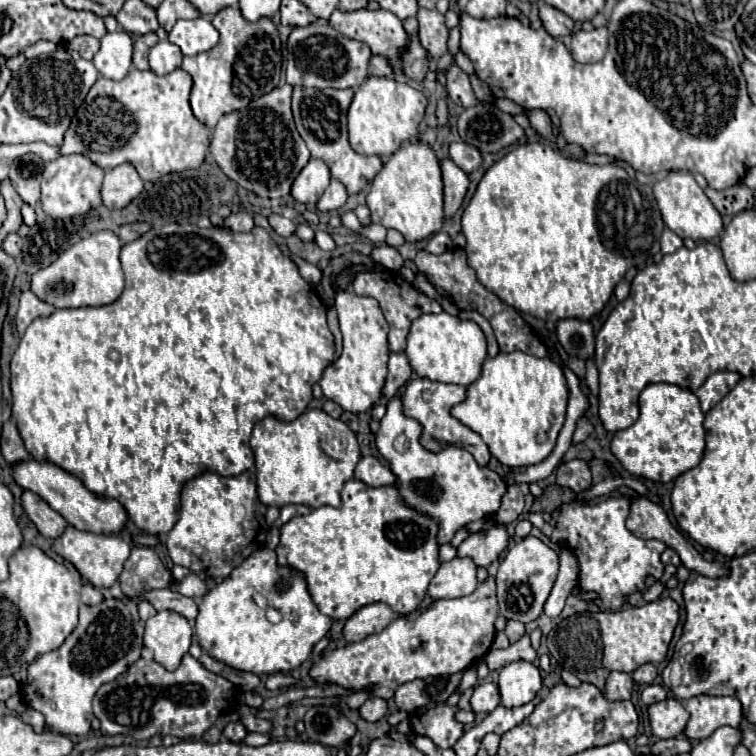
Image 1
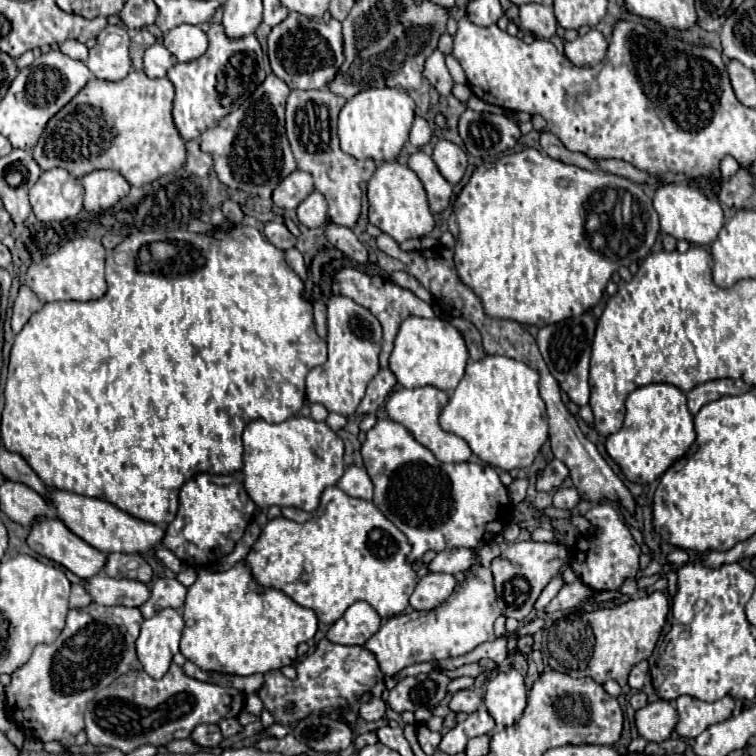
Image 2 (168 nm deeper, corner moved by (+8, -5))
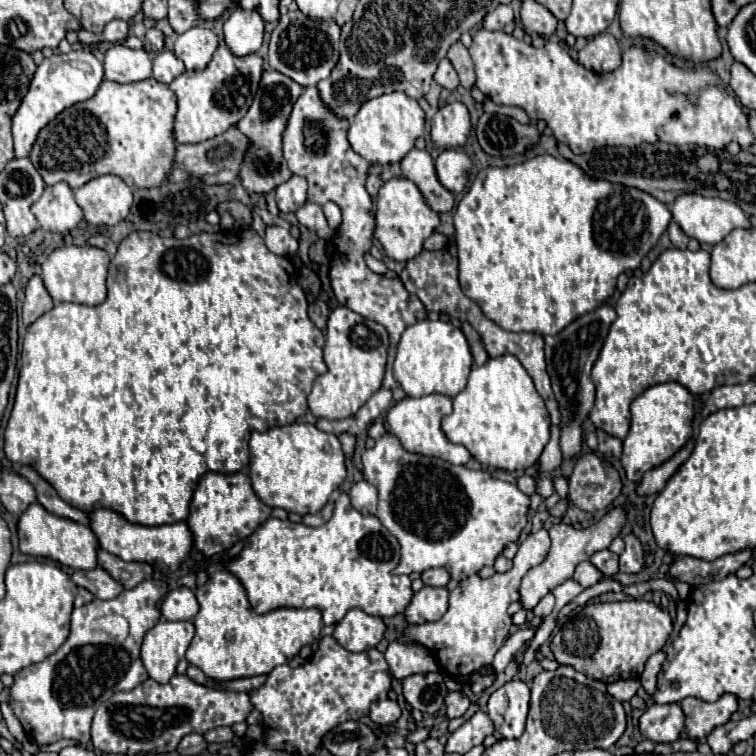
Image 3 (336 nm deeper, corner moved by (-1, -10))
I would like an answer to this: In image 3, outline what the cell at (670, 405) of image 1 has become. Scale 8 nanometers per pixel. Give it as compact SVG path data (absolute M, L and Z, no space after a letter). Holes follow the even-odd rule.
M674 381L652 385L632 401L632 425L628 437L624 439L624 457L620 459L630 481L638 483L646 471L668 461L676 451L680 451L680 447L684 447L684 443L692 437L694 409L696 397Z

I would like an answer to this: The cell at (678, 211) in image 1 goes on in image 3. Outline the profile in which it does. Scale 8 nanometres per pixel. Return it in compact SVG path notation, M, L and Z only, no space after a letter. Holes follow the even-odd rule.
M694 193L680 195L674 201L674 205L670 205L670 211L672 211L674 221L682 227L682 231L688 237L694 237L700 243L708 243L708 245L720 243L732 229L738 229L738 227L750 229L752 227L748 215L736 203L724 201L724 199L710 199L710 197L702 197L702 195L694 195Z

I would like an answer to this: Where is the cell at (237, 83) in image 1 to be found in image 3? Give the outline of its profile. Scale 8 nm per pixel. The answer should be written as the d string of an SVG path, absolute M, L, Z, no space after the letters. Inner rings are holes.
M224 43L218 45L212 61L204 71L186 71L170 83L170 89L178 97L178 113L174 119L176 143L200 143L224 133L230 125L236 125L248 111L262 75L260 55L236 57Z

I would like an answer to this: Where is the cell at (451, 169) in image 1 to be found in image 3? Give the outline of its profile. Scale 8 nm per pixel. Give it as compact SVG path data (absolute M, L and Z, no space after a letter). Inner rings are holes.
M412 149L402 161L400 161L402 175L416 183L420 189L424 201L428 203L430 209L436 213L446 213L454 207L454 195L442 187L442 183L436 177L434 169L434 159L430 157L428 151Z

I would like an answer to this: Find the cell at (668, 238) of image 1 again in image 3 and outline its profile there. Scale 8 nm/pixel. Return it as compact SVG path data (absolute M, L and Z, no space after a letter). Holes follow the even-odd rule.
M670 221L670 225L668 225L668 235L670 235L670 241L672 241L672 245L674 245L676 249L686 249L686 245L688 245L688 235L678 227L676 221Z

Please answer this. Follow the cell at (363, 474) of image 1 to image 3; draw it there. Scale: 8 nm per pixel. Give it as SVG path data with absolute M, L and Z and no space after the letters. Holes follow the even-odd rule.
M358 481L350 489L350 501L352 507L358 509L362 515L376 515L376 503L378 503L378 491L368 481Z

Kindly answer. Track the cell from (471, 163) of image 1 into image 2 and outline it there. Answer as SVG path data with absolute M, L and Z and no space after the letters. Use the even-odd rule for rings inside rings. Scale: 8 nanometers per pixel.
M439 140L433 150L433 160L435 160L439 172L451 184L457 184L463 178L465 168L467 168L467 156L457 144L453 144L449 140Z

